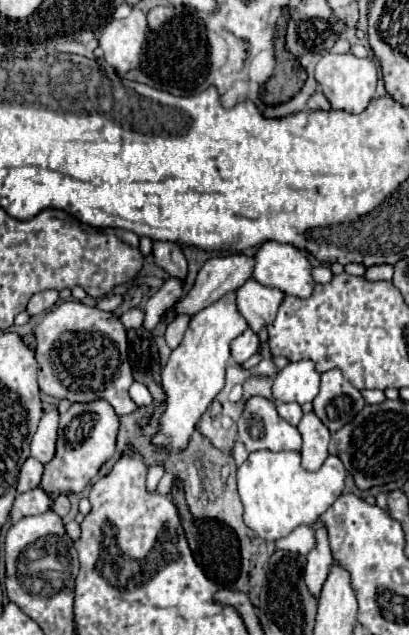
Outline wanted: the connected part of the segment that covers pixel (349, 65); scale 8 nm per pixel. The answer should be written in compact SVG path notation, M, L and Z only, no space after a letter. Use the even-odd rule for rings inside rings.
M326 53L316 65L316 81L332 109L342 109L348 113L362 113L374 97L378 69L376 69L376 63L372 57L358 59L352 53L344 53L344 55Z

